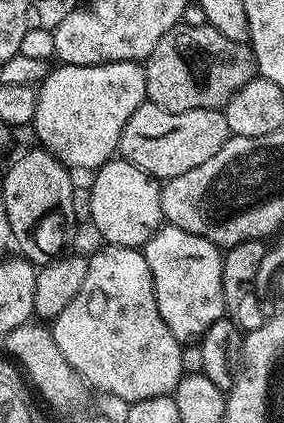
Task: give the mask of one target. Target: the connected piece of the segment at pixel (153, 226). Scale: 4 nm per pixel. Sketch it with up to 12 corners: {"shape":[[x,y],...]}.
{"shape":[[131,161],[93,174],[90,221],[133,249],[161,229],[162,185]]}

